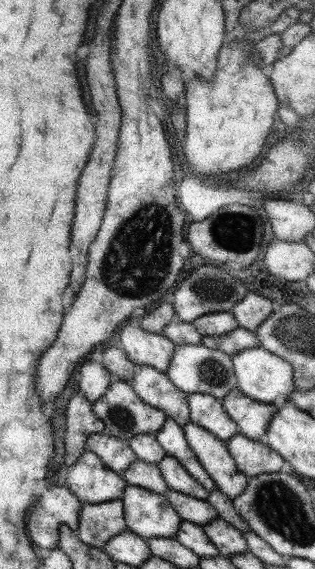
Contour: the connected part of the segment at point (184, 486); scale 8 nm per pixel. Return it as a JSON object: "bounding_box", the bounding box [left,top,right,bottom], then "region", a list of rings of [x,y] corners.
{"bounding_box":[156,455,207,500],"region":[[[165,455],[156,465],[160,469],[167,488],[205,500],[207,490],[204,490],[204,487],[184,470],[176,458]]]}

